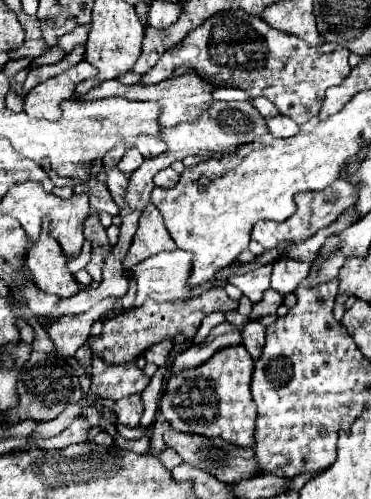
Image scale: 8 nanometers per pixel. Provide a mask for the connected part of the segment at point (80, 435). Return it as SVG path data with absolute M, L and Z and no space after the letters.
M76 418L64 432L60 432L58 436L50 438L50 440L36 440L36 446L42 450L60 450L66 448L70 444L78 444L78 442L86 442L86 434L90 430L88 420L84 418Z

